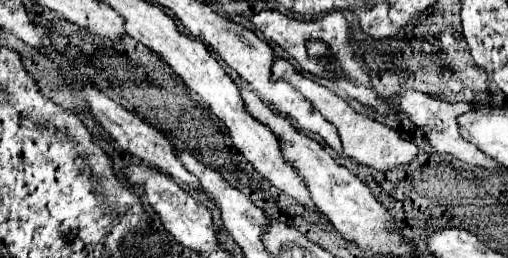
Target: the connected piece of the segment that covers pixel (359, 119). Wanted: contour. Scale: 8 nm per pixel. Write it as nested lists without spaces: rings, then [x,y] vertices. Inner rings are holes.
[[[275,58],[275,66],[273,66],[273,74],[277,78],[285,78],[289,84],[293,84],[337,130],[343,142],[343,154],[357,160],[359,164],[371,166],[379,172],[387,172],[393,168],[403,168],[407,164],[411,164],[419,152],[419,148],[413,142],[407,142],[401,138],[399,132],[391,130],[389,126],[367,118],[365,114],[357,114],[343,98],[339,98],[337,94],[333,94],[331,90],[327,90],[325,86],[301,76],[285,58]]]

